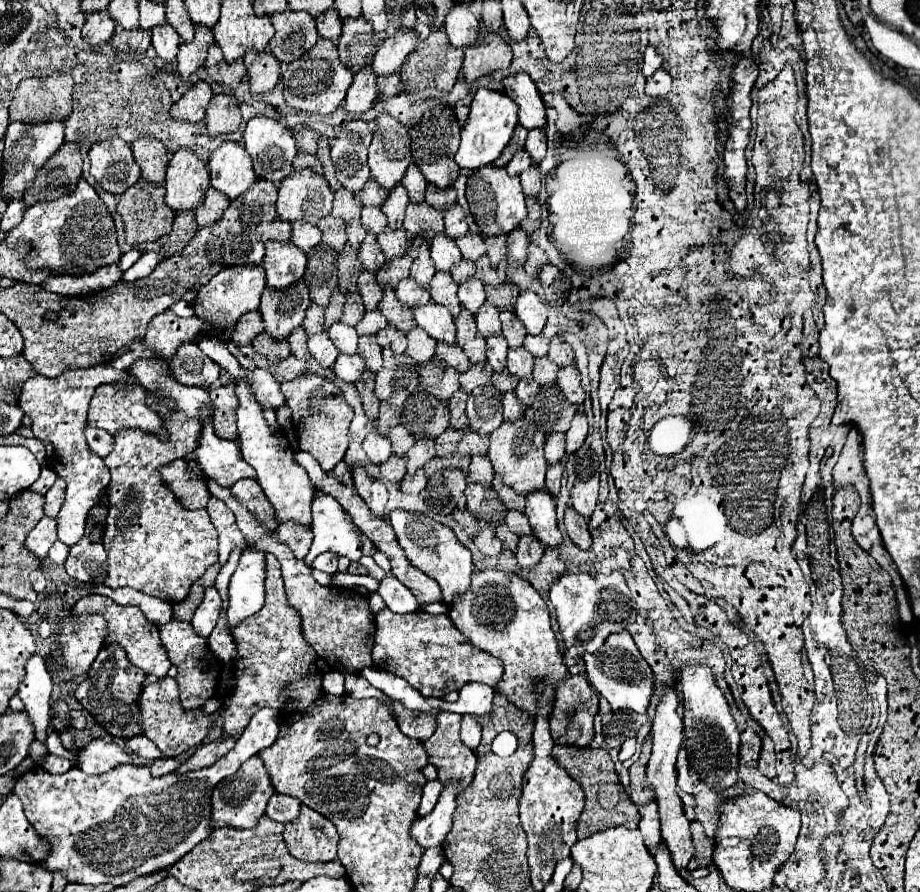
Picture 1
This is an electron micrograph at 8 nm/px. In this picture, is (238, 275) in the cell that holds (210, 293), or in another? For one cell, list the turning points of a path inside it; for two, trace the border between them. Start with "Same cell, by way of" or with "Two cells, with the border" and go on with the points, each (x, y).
Same cell, by way of (225, 299)

